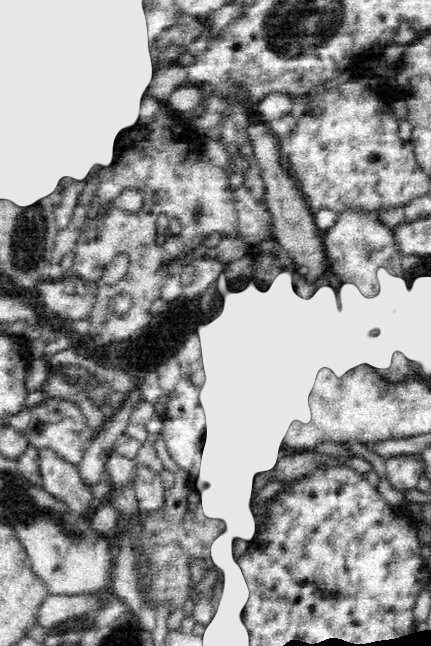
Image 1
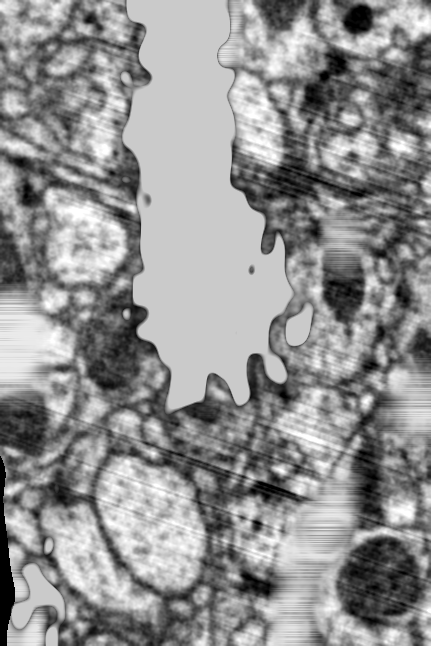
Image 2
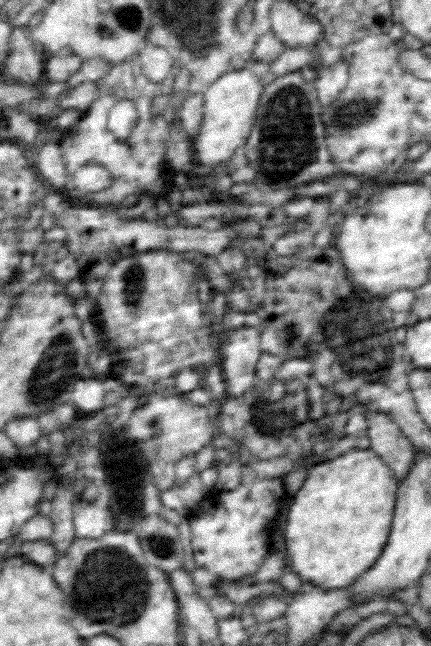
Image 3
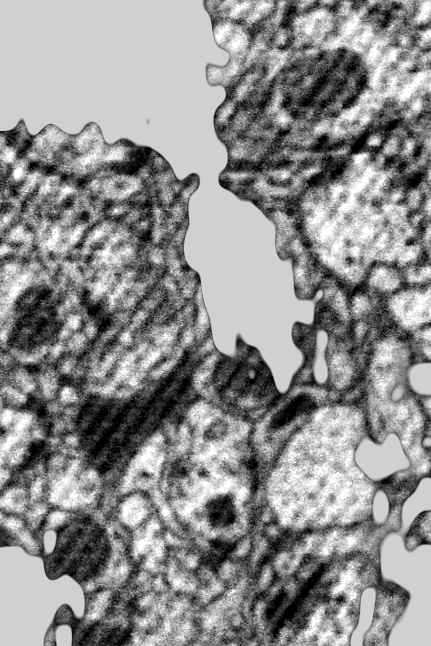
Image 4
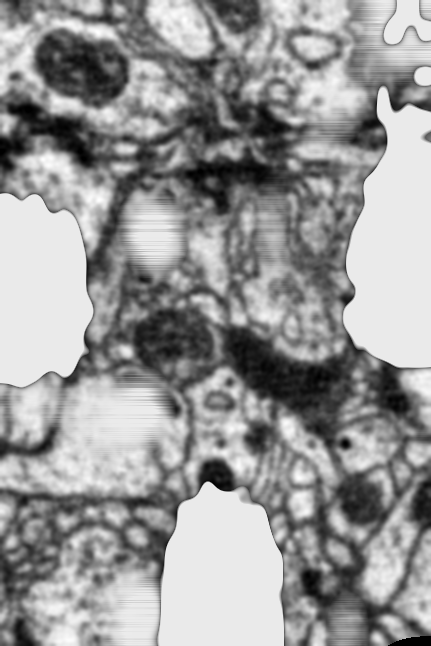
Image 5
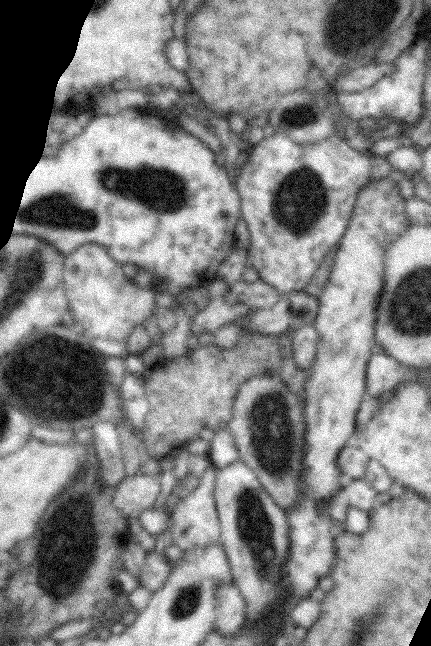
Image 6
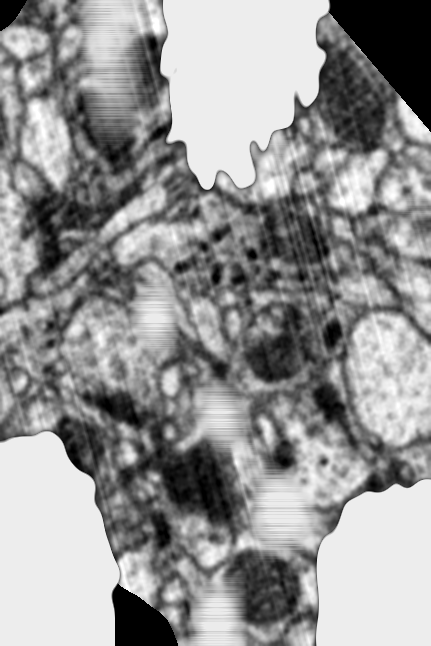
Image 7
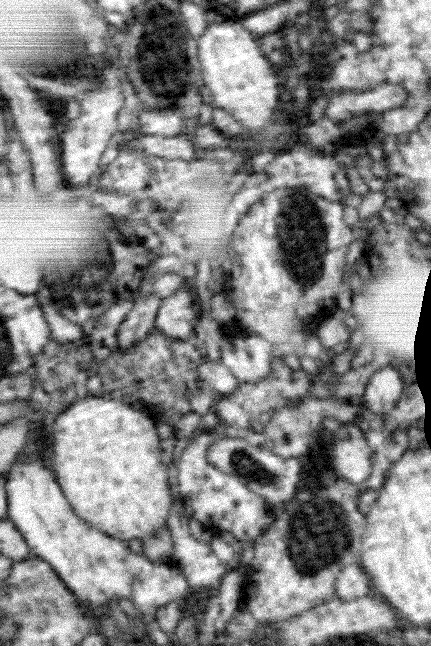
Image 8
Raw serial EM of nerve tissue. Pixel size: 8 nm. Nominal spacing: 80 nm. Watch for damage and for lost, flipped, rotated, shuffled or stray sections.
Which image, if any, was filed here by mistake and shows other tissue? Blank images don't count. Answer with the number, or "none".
6

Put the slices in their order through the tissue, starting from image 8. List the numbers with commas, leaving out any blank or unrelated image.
8, 2, 3, 7, 4, 5, 1

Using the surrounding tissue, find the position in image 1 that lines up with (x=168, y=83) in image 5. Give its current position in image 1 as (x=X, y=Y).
(x=219, y=45)

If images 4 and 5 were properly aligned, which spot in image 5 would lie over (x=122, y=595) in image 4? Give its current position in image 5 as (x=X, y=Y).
(x=324, y=555)

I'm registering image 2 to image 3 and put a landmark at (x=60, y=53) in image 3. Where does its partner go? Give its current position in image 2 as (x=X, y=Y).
(x=408, y=42)

